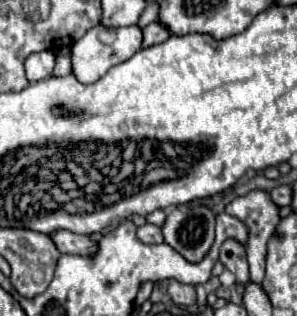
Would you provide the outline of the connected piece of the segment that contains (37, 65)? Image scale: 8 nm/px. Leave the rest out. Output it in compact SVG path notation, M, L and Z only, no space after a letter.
M41 51L41 53L31 53L27 59L25 59L25 73L27 73L27 79L33 83L33 81L41 81L45 77L51 75L55 67L55 55L51 51Z

